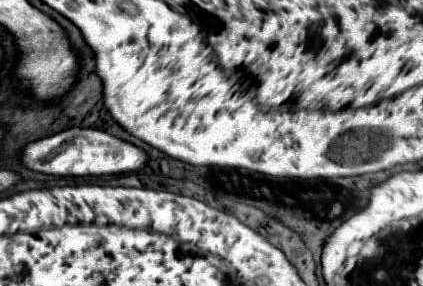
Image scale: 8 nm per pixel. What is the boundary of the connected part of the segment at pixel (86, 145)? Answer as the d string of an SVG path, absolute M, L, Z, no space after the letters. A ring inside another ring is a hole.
M72 127L52 137L28 143L20 151L20 161L26 169L46 173L46 175L60 175L60 177L130 173L140 169L146 163L146 159L148 159L146 153L132 143L126 143L106 131L80 129L80 127Z

